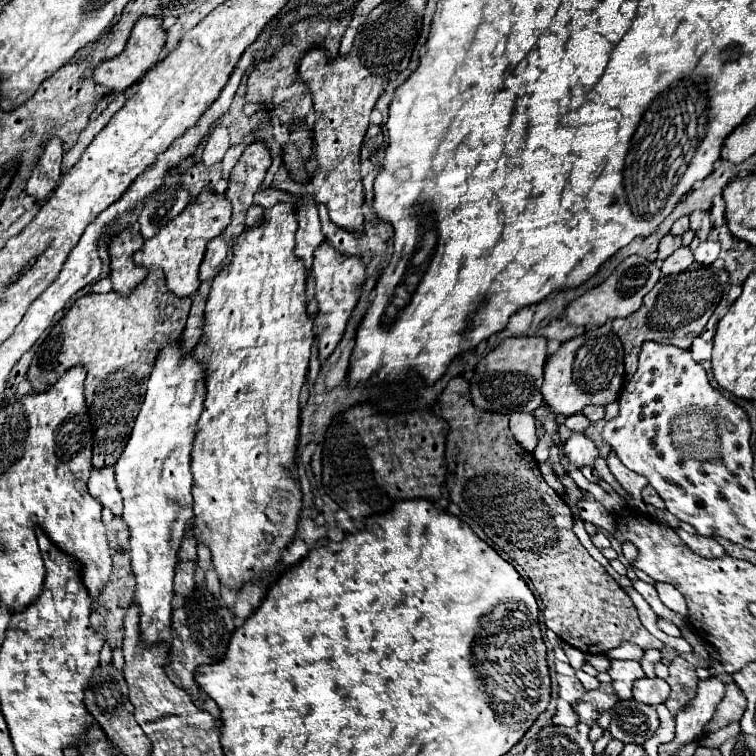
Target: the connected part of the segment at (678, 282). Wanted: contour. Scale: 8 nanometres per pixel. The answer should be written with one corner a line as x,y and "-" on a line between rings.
699,265
685,269
677,275
661,277
659,283
647,293
643,305
629,317
621,317
613,321
613,331
619,335
625,347
625,377
631,379
637,369
637,355
643,341
655,341
661,345
675,345
681,349
689,349
693,339
701,335
709,317
713,315
717,303
723,297
727,285
727,271
717,269
713,265

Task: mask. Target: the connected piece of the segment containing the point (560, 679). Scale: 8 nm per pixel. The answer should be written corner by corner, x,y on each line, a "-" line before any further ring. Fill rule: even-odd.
557,675
557,683
559,683
559,697
575,703
577,699
583,697
583,685
575,679
575,677
565,677
565,675

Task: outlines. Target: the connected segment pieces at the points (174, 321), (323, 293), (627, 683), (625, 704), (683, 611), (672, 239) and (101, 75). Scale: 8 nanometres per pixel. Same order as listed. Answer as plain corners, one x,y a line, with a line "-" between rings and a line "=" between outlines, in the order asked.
151,269
147,271
145,279
129,293
121,295
115,291
109,293
87,293
79,297
61,317
57,325
51,327
49,335
45,341
39,345
31,367
29,367
29,381
33,385
33,391
41,393
47,391
67,369
83,363
87,367
87,379
85,379
85,399
89,407
89,417
93,425
93,467
103,469
103,467
113,467
115,461
119,459
121,451
125,449
129,441
129,433
133,429
133,421
137,417
139,405
143,403
143,393
145,393
145,383
147,377
151,375
155,357
159,349
165,347
165,343
175,341
183,325
187,321
187,313
191,307
191,297
175,297
167,287
165,287
165,275
161,269
=
325,241
323,245
319,245
319,249
315,249
311,277
315,279
315,297
319,301
319,313
315,317
313,331
319,339
319,357
321,357
321,361
325,361
333,353
337,343
341,341
347,319
359,299
361,285
365,279
365,265
359,257
339,253
333,245
327,245
327,241
=
613,659
609,675
613,679
613,689
617,691
617,695
621,699
631,699
633,681
641,679
645,673
639,661
615,661
=
621,701
615,705
611,713
611,725
609,733
613,739
633,745
643,745
647,739
653,737
653,733
659,727
659,717
655,713
655,707
635,703
635,701
=
655,583
655,589
659,593
659,599
675,613
687,617
687,603
683,599
683,595
669,583
=
667,233
663,239
661,239
661,243
659,243
659,259
667,259
675,249
679,249
681,247
681,235
671,235
671,233
=
141,17
133,27
133,33
129,37
129,43
127,43
125,51
121,55
117,55
115,59
109,59
109,61
101,63
95,69
95,81
99,85
107,85
115,93
123,93
125,89
135,85
143,77
143,73
159,61
159,55
161,55
161,49
165,45
165,41
167,41
167,31
161,27
161,19

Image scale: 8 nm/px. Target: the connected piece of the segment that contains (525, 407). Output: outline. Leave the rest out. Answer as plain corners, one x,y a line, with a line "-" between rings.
513,337
505,339
497,349
493,349
485,359
479,361
475,375
471,379
471,395
475,405
495,413
533,413
543,405
541,385
543,369
547,363
547,339
545,337

